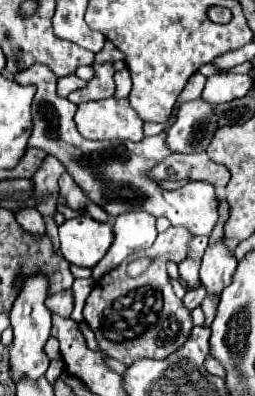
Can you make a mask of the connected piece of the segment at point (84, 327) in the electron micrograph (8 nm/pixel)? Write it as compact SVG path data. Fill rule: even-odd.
M82 322L82 323L79 324L79 328L80 328L80 330L82 330L81 332L84 335L84 338L86 340L87 346L91 350L95 350L95 351L100 352L103 355L103 358L108 358L109 356L107 356L106 354L101 352L101 350L99 350L99 346L98 346L98 343L96 341L95 334L89 328L89 326L85 322Z

